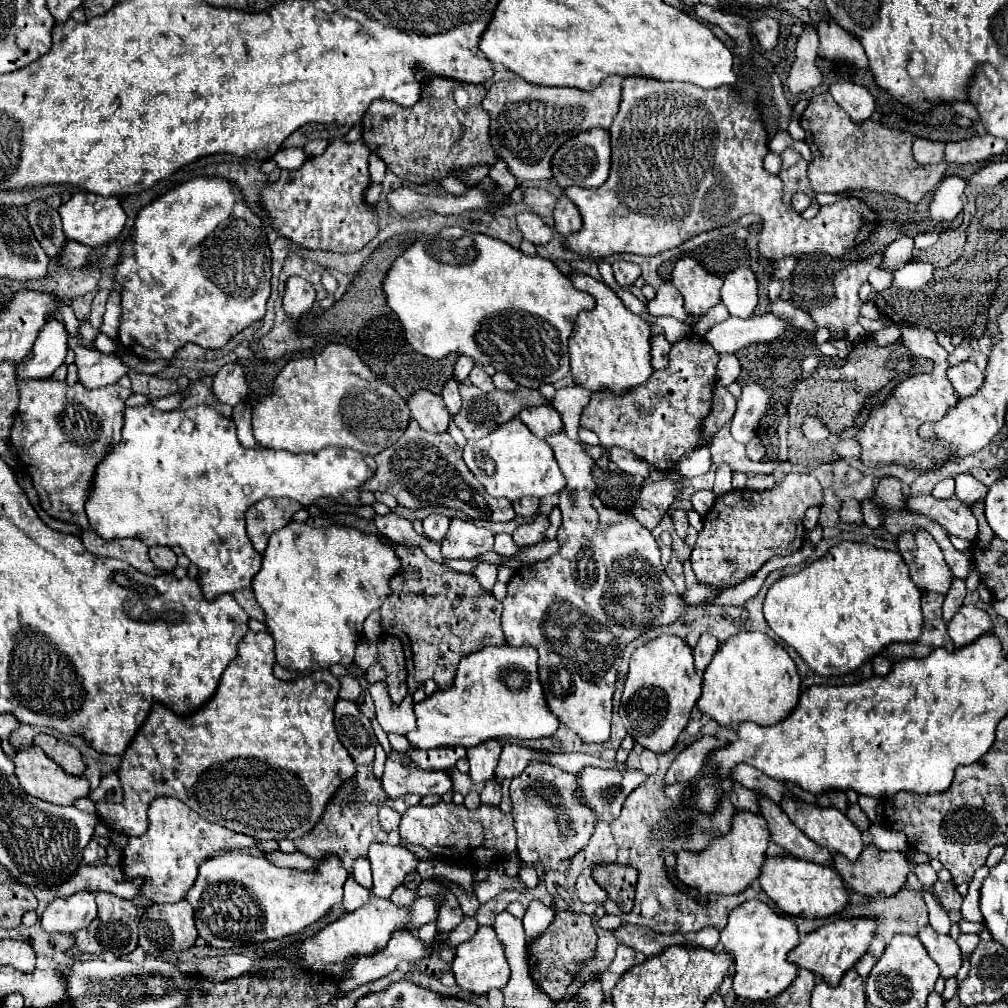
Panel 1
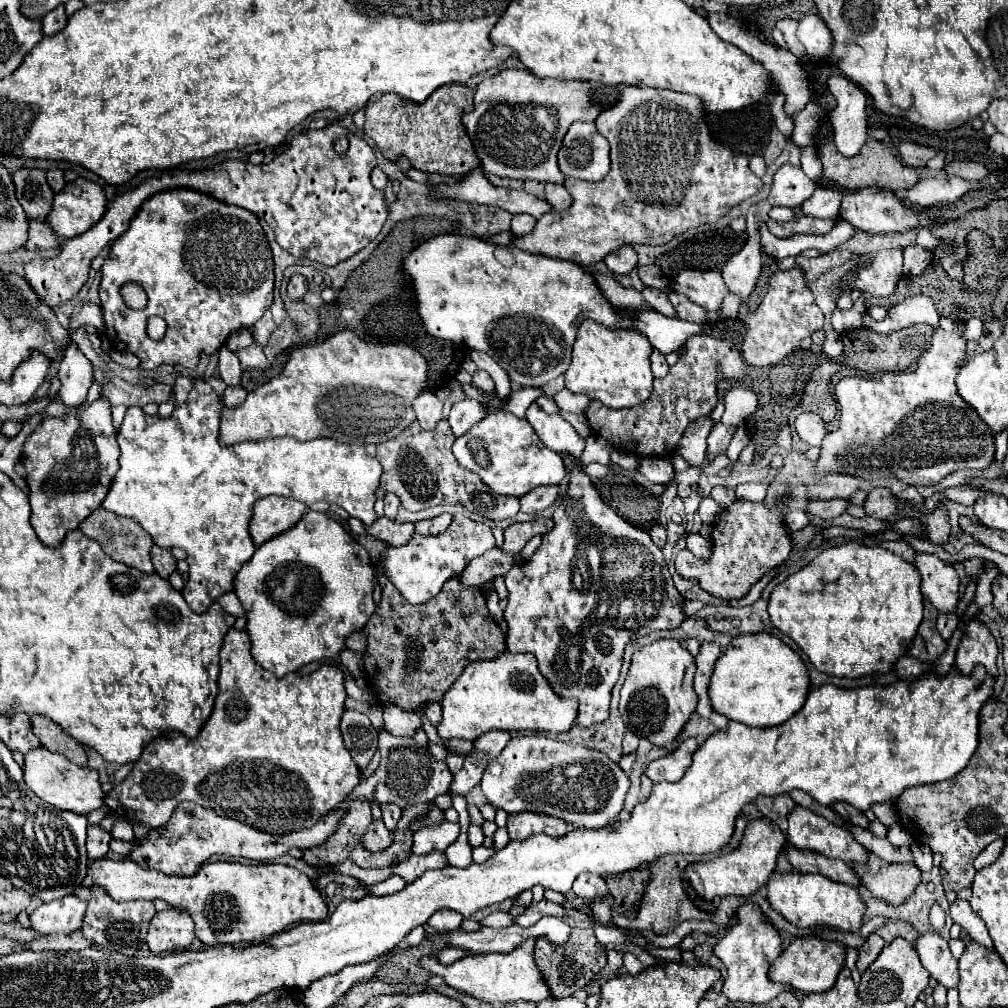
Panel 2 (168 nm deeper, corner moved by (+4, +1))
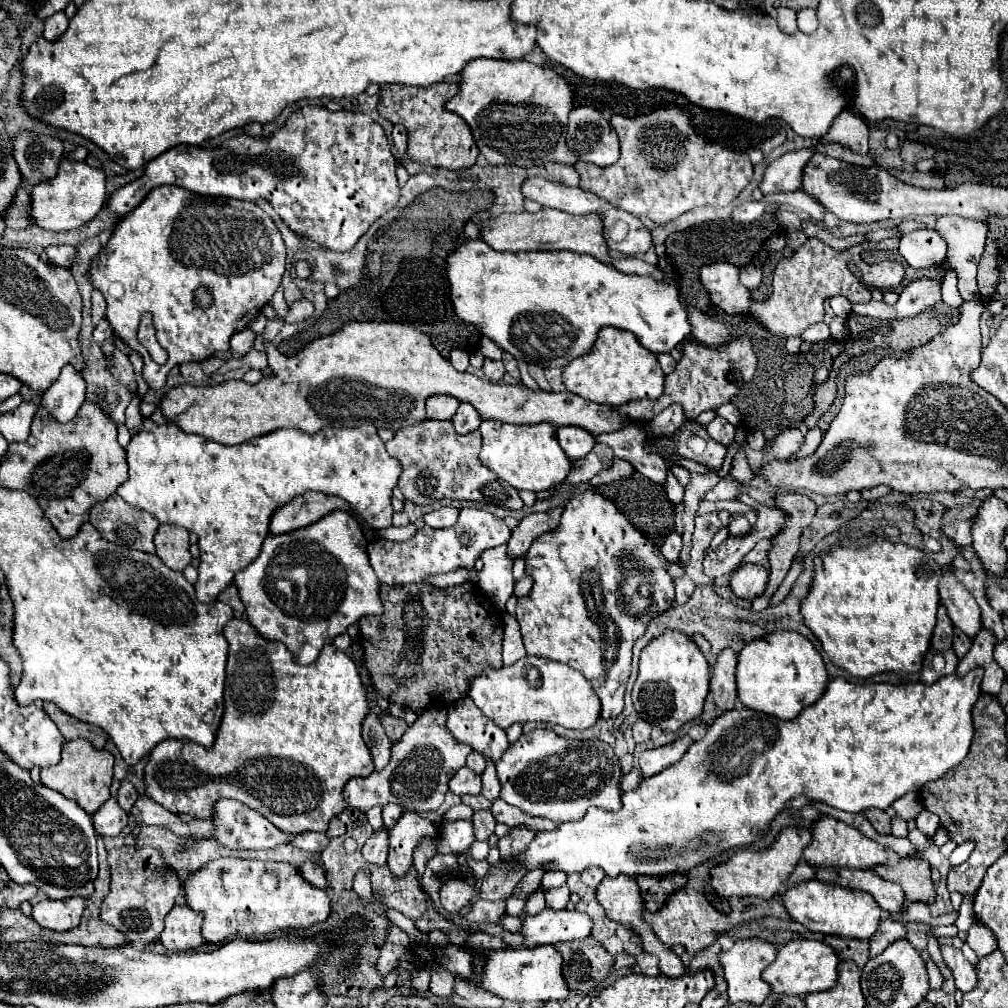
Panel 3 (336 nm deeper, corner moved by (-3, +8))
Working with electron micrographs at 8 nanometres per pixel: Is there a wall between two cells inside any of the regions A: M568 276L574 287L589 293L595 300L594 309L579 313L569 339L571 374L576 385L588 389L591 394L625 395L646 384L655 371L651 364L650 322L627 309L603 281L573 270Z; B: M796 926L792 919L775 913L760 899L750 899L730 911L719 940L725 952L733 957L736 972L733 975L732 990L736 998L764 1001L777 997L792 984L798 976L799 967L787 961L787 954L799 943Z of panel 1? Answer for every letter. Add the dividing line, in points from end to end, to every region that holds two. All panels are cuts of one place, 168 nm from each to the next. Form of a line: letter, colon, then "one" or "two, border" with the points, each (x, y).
A: one
B: one

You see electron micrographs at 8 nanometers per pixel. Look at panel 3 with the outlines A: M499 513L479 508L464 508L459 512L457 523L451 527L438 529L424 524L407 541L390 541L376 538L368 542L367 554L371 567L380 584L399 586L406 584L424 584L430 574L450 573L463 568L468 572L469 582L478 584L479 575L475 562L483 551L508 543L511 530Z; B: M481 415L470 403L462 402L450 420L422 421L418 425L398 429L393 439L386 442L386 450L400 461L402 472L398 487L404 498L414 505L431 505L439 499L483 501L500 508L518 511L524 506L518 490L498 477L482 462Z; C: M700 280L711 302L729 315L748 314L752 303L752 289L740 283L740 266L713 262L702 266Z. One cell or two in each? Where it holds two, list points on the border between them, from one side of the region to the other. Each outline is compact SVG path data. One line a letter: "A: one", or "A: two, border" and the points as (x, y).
A: one
B: two, border (450, 419), (456, 432), (464, 434), (473, 429), (477, 430)
C: one

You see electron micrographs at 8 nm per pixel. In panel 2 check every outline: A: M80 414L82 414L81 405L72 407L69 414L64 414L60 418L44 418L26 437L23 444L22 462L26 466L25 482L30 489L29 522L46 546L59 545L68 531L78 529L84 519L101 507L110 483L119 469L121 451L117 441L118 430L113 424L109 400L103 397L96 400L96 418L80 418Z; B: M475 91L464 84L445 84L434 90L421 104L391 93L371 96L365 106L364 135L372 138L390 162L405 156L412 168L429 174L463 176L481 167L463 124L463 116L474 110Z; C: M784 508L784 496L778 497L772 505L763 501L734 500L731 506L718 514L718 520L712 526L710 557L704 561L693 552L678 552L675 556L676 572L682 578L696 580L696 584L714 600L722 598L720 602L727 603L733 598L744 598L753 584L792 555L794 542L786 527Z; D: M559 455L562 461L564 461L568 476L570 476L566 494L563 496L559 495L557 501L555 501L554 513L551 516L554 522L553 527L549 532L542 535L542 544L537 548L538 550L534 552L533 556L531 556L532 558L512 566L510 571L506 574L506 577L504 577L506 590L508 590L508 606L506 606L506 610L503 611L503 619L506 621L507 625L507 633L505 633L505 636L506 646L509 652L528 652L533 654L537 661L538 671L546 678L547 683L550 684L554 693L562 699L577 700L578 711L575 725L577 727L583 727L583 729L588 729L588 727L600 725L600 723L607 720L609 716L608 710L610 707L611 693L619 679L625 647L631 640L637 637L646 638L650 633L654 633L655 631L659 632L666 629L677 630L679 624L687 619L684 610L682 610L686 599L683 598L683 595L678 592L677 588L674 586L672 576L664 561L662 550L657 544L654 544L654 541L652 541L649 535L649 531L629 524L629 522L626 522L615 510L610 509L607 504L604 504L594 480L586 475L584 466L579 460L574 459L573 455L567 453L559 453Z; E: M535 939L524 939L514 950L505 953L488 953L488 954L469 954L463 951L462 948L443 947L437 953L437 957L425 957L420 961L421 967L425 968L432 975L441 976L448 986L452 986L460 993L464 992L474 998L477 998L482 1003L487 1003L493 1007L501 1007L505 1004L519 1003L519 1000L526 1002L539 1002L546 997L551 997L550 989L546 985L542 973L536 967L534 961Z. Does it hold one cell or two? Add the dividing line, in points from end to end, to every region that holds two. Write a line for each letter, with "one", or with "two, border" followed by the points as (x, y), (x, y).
A: one
B: one
C: one
D: one
E: two, border (467, 954), (448, 964), (442, 963), (435, 958)

